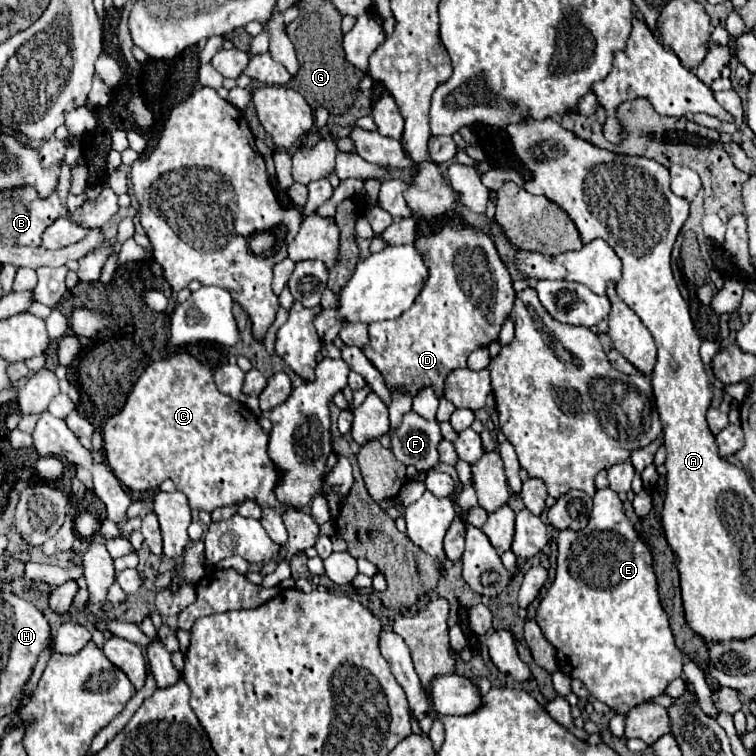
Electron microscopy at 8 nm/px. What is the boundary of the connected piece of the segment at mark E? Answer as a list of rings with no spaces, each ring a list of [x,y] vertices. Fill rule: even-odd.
[[[603,488],[603,490],[597,490],[595,496],[593,496],[593,510],[591,510],[591,518],[589,518],[589,524],[587,528],[583,530],[571,530],[571,528],[565,528],[559,532],[557,536],[557,544],[559,544],[559,558],[557,558],[557,574],[555,574],[555,580],[551,584],[551,588],[547,590],[545,594],[545,600],[541,600],[539,608],[537,608],[537,624],[541,626],[543,630],[543,636],[549,640],[549,644],[555,648],[557,652],[557,664],[559,664],[559,670],[563,674],[567,674],[569,678],[579,678],[585,688],[589,690],[589,694],[593,694],[597,700],[605,702],[613,712],[617,714],[625,714],[629,712],[633,706],[637,704],[643,704],[651,698],[657,698],[657,696],[663,696],[667,686],[683,676],[683,652],[677,648],[675,644],[675,638],[673,638],[673,632],[669,628],[669,620],[667,620],[667,614],[665,610],[661,608],[661,602],[659,602],[659,594],[657,594],[657,580],[655,580],[655,572],[653,572],[653,558],[651,558],[651,552],[649,552],[649,546],[641,540],[641,536],[637,534],[637,530],[633,528],[633,524],[629,522],[629,518],[625,516],[623,512],[623,502],[619,500],[619,496],[615,492],[611,492],[611,488]]]

